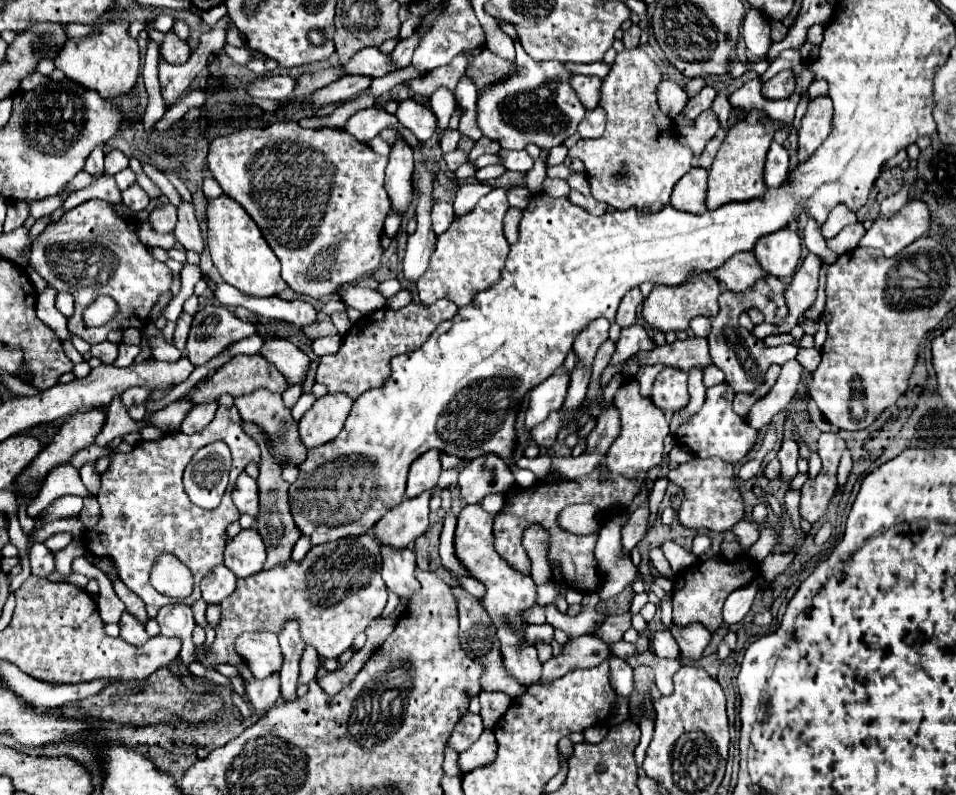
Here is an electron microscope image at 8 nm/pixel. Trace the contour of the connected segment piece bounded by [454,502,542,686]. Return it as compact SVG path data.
M468 504L458 514L456 534L454 534L454 554L460 560L460 564L486 586L486 596L480 600L484 610L488 612L492 624L498 630L500 638L500 652L502 652L502 666L510 678L524 686L532 686L540 680L542 664L536 656L534 644L524 642L524 630L526 622L522 614L536 604L536 584L528 574L522 574L514 568L510 568L508 562L502 562L494 548L494 518L496 514L488 514L482 504Z

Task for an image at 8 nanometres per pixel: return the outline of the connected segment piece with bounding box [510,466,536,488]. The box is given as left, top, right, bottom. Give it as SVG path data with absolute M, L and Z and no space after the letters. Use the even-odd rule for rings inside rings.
M510 466L510 470L514 472L516 482L518 482L522 488L530 488L532 484L536 484L536 476L534 476L530 470L520 470L520 468L516 468L516 466Z

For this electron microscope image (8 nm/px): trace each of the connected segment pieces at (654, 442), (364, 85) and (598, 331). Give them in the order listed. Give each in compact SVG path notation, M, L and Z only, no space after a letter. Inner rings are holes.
M636 378L626 380L618 388L618 392L614 396L614 406L620 412L622 430L620 430L620 436L612 442L612 446L608 450L606 466L614 474L624 474L624 476L634 478L638 472L646 472L652 466L662 462L662 458L664 458L662 442L664 442L666 434L668 434L668 420L664 416L664 412L652 404L650 398L640 396Z
M350 74L350 76L344 76L336 82L332 82L330 86L316 90L316 94L312 94L310 100L316 108L322 108L322 106L328 106L328 104L334 104L334 102L346 102L346 100L356 98L360 92L368 90L370 82L372 82L370 76Z
M596 318L594 322L590 322L590 326L586 326L586 330L582 330L582 334L576 338L574 342L574 354L576 354L576 364L584 370L588 370L594 362L596 350L598 346L608 340L608 328L610 322L606 318Z

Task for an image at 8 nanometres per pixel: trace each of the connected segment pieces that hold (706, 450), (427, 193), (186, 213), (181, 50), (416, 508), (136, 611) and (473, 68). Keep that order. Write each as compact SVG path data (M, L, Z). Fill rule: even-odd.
M722 382L718 386L708 388L706 402L704 402L702 410L698 414L694 414L688 422L684 422L678 428L676 440L680 444L688 446L692 450L692 454L698 456L698 458L714 458L714 456L718 456L724 462L736 464L736 462L744 460L750 446L758 440L758 430L746 426L746 420L732 410L732 400L726 398L728 390L730 390L728 382Z
M424 164L420 166L420 196L418 196L418 206L416 206L416 216L418 216L418 228L412 236L408 236L408 248L402 260L402 272L404 278L412 284L420 280L420 276L428 270L430 256L434 254L436 246L436 234L430 226L430 196L432 196L432 182L434 174L430 168Z
M184 198L178 204L178 224L176 224L174 236L176 236L176 242L180 242L186 250L202 252L202 248L204 248L202 232L200 232L198 220L194 216L194 204L186 202Z
M172 30L166 34L164 44L162 44L162 56L170 64L184 64L190 58L190 48L184 40L180 40Z
M420 494L418 498L408 498L400 506L388 510L374 526L374 538L380 546L388 546L392 550L408 548L418 536L422 536L428 528L428 502L430 494Z
M116 580L116 582L114 582L114 590L116 590L116 594L120 596L120 600L126 604L126 610L128 610L132 616L140 618L142 624L146 624L146 622L148 622L148 614L146 614L144 602L142 602L132 590L126 590L126 586L122 586L122 580Z
M484 50L480 56L476 56L470 66L468 66L468 76L474 78L478 90L482 90L482 86L486 86L486 82L494 82L494 78L502 78L502 74L510 74L510 70L514 70L514 62L510 60L502 60L496 54L492 54L490 50Z

